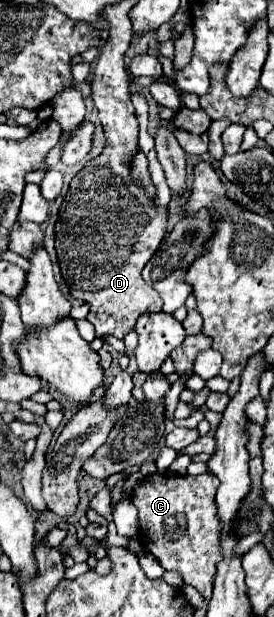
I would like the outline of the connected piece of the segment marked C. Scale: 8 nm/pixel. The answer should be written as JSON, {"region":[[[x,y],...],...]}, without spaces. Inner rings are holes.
{"region":[[[153,473],[131,491],[131,501],[139,509],[141,541],[147,551],[159,559],[163,569],[181,573],[183,583],[195,587],[205,599],[211,597],[215,567],[219,559],[223,559],[215,507],[217,487],[219,479],[213,473],[197,477]]]}

